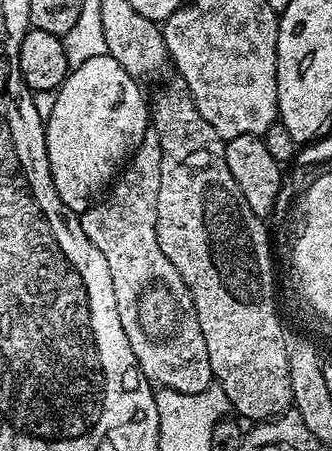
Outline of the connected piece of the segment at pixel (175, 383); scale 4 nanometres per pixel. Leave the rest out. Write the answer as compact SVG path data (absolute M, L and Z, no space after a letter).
M153 130L148 131L106 195L82 213L81 219L85 238L89 238L92 249L102 260L109 262L113 295L117 297L117 314L125 330L122 335L129 338L129 346L147 379L159 388L180 391L181 394L200 394L213 384L209 350L205 350L205 334L201 334L201 326L192 309L190 290L185 286L181 274L177 274L173 262L161 254L161 246L157 242L157 190L161 190L162 161L159 136Z

